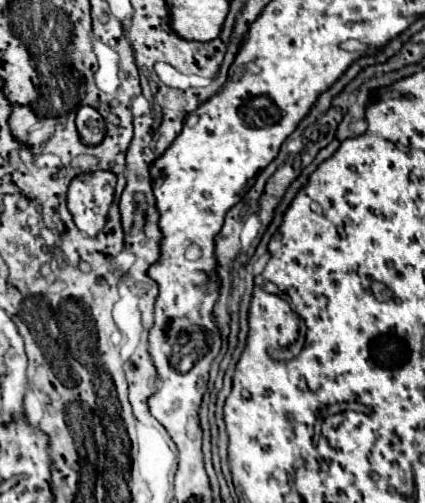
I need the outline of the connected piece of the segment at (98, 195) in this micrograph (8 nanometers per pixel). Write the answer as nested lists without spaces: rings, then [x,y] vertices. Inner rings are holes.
[[[112,171],[82,173],[74,177],[68,189],[68,209],[80,231],[96,237],[106,221],[114,201],[116,175]]]

